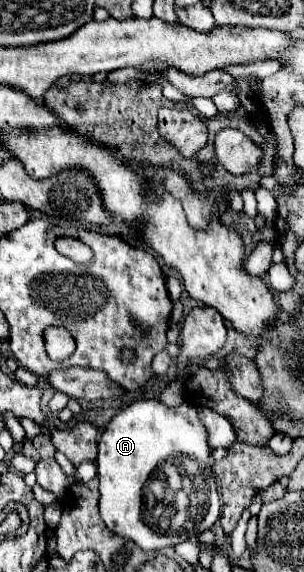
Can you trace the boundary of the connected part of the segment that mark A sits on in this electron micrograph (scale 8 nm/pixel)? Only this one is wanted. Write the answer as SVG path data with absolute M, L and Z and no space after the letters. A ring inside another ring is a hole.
M156 399L136 401L112 417L99 439L96 459L99 511L106 527L116 535L134 541L144 551L174 547L210 529L222 513L222 501L216 489L214 473L208 465L210 447L206 439L208 435L198 419L198 409L190 403L182 403L180 407L166 407ZM170 457L186 457L186 469L178 465L178 473L182 477L180 505L164 507L160 513L152 513L148 509L146 521L142 503L144 483L150 479L154 465L168 461ZM170 537L174 537L174 541L170 541Z

